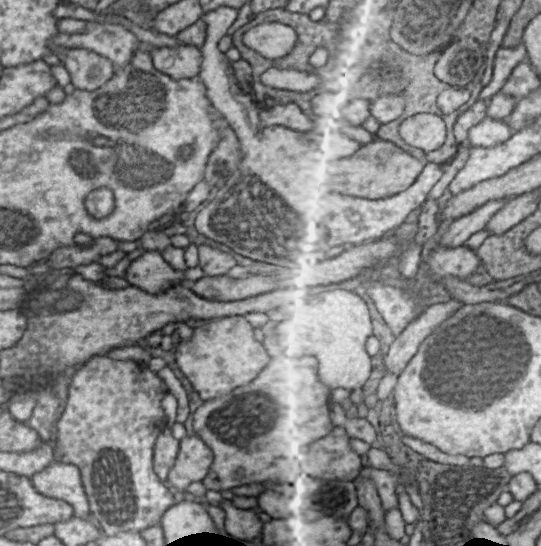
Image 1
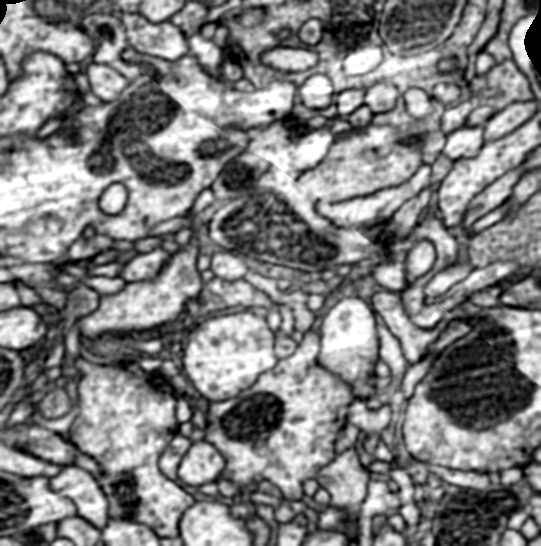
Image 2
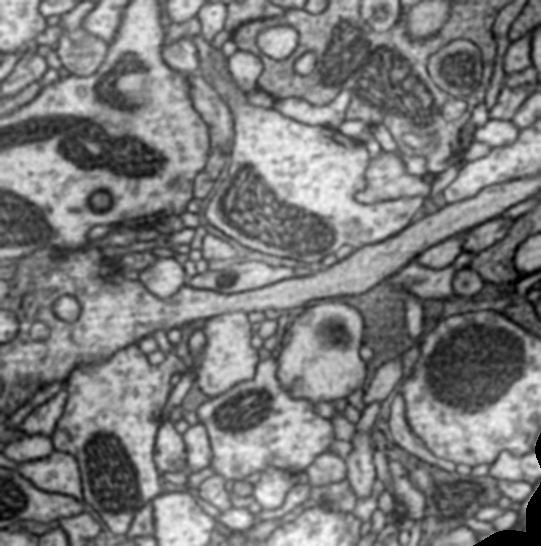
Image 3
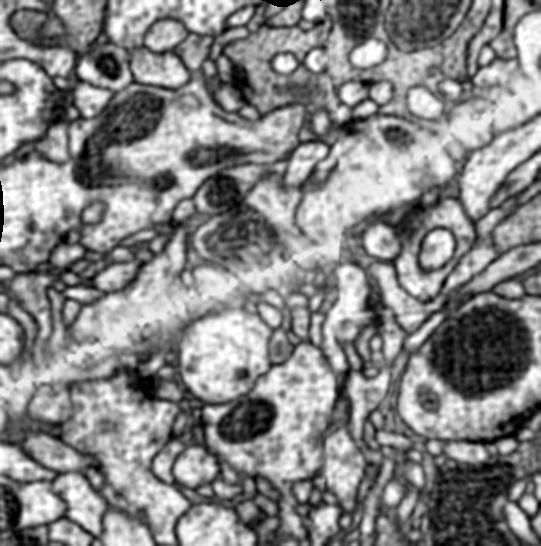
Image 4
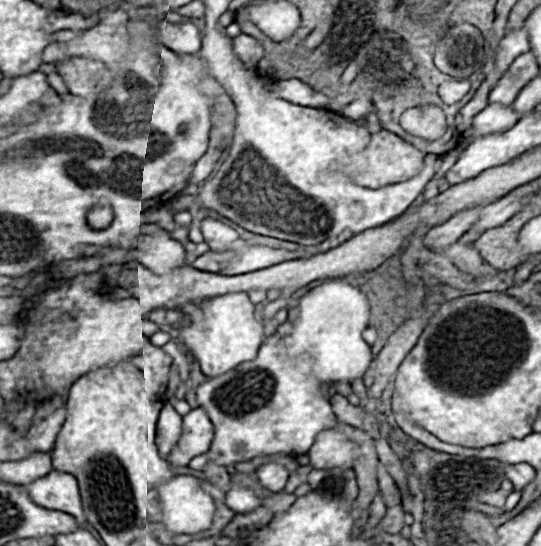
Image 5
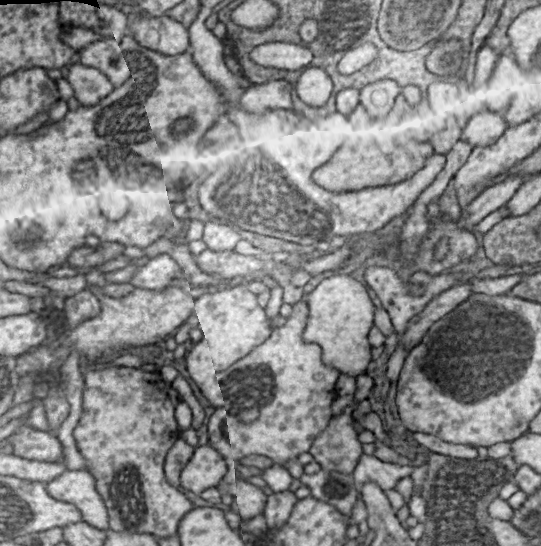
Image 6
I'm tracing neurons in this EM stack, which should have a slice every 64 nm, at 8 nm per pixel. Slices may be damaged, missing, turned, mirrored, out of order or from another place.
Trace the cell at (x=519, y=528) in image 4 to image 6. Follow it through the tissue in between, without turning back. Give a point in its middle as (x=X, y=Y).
(x=499, y=509)

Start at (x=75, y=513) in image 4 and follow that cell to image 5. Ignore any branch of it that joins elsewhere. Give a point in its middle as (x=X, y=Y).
(x=59, y=493)

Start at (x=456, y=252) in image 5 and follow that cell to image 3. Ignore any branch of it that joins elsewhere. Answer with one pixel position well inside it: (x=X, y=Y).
(x=467, y=284)

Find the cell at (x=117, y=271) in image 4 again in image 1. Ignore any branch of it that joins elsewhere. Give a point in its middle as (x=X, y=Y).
(x=152, y=273)

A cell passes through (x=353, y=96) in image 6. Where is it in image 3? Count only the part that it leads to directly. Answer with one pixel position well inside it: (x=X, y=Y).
(x=352, y=130)

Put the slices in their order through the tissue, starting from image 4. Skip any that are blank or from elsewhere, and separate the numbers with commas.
4, 2, 6, 1, 5, 3

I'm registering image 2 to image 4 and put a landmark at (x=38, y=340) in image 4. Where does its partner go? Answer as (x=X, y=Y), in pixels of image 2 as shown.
(x=56, y=327)

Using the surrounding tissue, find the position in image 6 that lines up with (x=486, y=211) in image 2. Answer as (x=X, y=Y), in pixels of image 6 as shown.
(x=501, y=202)

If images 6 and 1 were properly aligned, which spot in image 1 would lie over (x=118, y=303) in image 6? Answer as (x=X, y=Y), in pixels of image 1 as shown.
(x=104, y=297)

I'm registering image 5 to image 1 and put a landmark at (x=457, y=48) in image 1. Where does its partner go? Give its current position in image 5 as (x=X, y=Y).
(x=458, y=38)

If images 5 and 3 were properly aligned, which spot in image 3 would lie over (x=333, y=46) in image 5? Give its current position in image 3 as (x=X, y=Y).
(x=331, y=64)

